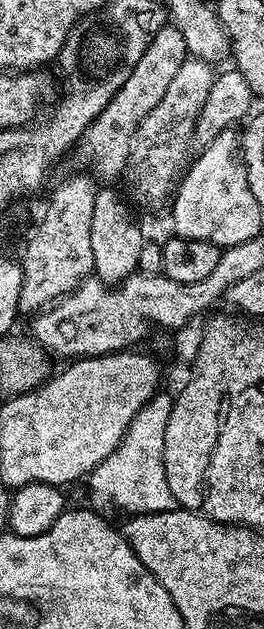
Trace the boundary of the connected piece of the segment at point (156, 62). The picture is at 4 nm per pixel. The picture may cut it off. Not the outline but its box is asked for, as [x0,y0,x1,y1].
[74,23,189,183]

